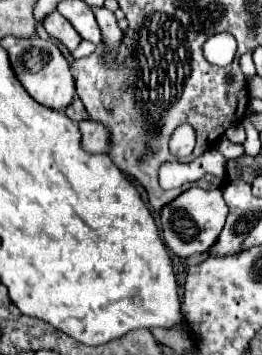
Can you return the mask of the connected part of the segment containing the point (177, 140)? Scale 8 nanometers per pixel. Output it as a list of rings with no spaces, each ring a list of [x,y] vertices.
[[[181,125],[175,129],[175,133],[171,135],[171,141],[169,141],[169,151],[171,155],[183,159],[187,155],[191,155],[195,147],[195,131],[191,125]]]

